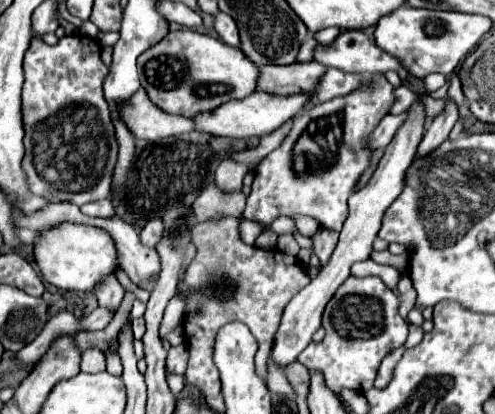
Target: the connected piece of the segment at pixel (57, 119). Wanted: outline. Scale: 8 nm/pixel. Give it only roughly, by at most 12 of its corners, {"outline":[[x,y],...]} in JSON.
{"outline":[[86,35],[32,39],[22,167],[30,191],[110,195],[116,139]]}

